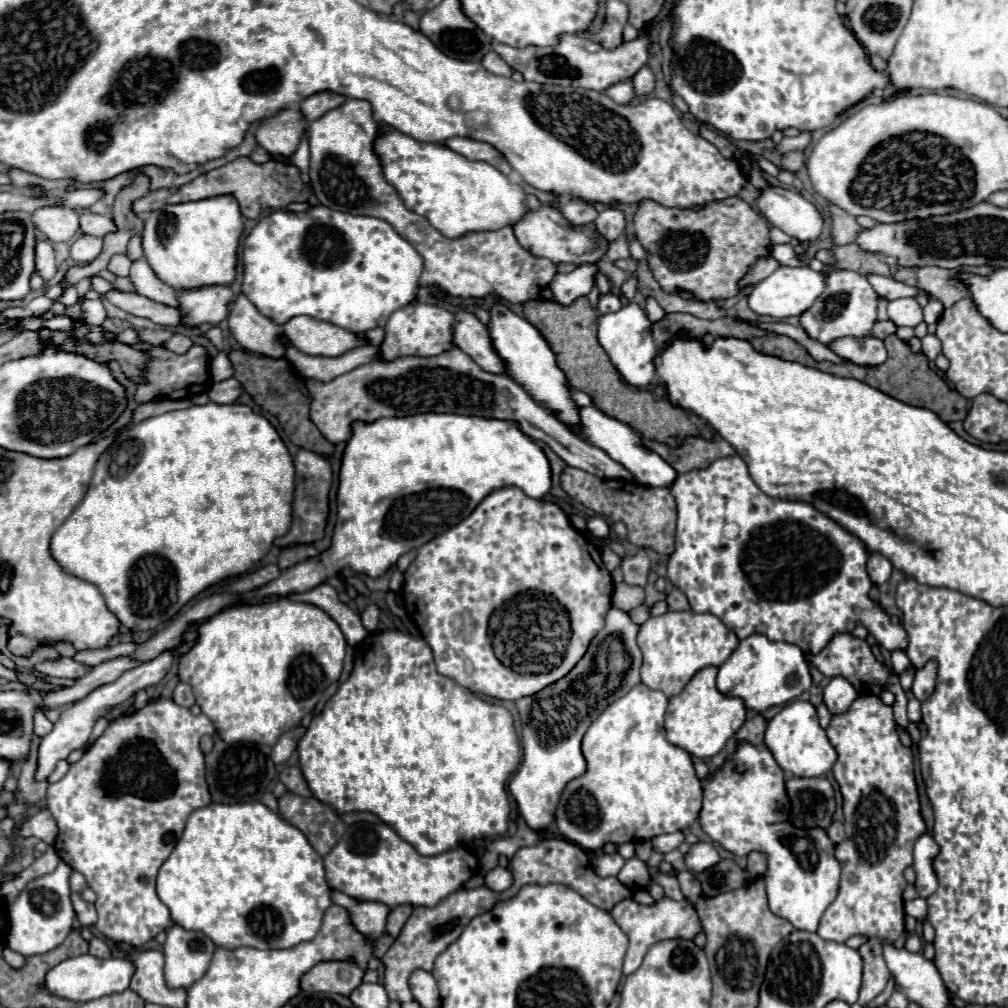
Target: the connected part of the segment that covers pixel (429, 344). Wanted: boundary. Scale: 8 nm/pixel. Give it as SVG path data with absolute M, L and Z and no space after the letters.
M426 303L406 305L396 313L392 313L392 317L384 327L386 337L380 347L382 359L392 361L402 355L418 355L418 357L440 355L442 351L452 347L452 325L454 325L454 315L438 305L426 305Z

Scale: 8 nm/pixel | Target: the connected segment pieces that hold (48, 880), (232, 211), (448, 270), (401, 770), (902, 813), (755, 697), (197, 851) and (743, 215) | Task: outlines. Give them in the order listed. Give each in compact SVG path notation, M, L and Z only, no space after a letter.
M60 861L60 865L52 873L32 879L16 897L16 901L8 907L10 929L6 933L6 943L12 951L24 957L32 957L58 947L66 939L74 923L74 907L70 901L68 885L70 873L72 869L64 861Z
M220 195L152 211L144 223L142 247L154 273L174 289L230 285L236 275L236 251L242 229L238 201L232 195Z
M348 99L344 105L310 123L310 179L322 205L352 215L372 215L388 221L422 255L422 287L438 287L448 295L462 299L500 295L510 303L524 303L550 285L556 275L556 265L528 253L516 241L510 225L496 231L466 233L448 239L424 217L406 209L396 189L384 179L378 157L372 151L372 141L378 137L378 129L380 125L372 119L370 103L360 99Z
M384 631L384 633L370 633L356 649L354 649L354 669L348 681L340 685L340 689L328 699L324 711L316 715L306 731L306 735L298 743L298 755L300 755L300 767L302 773L314 793L316 799L322 803L334 807L338 813L348 811L370 811L378 815L386 825L390 825L404 841L416 847L420 855L440 855L448 849L454 849L462 843L470 843L474 839L482 837L500 837L508 831L508 817L510 817L510 803L506 793L508 777L518 769L520 765L520 743L514 729L512 715L506 707L488 703L480 697L476 697L470 689L458 685L450 677L444 677L436 671L432 649L422 637L414 637L400 631Z
M860 695L846 713L834 715L828 729L828 739L838 751L838 761L834 763L834 777L840 785L844 797L844 827L846 839L836 845L836 859L842 865L840 877L840 893L832 901L832 905L824 911L818 935L828 941L844 943L852 935L866 935L868 943L864 943L858 951L864 957L864 979L860 989L858 1003L866 1007L876 995L880 995L890 979L888 967L882 957L882 939L898 939L904 931L904 903L902 891L908 885L904 879L904 869L912 865L912 847L920 835L926 833L926 823L920 813L920 797L914 779L914 763L910 747L904 747L896 733L896 721L892 707L884 705L880 697Z
M760 633L742 639L734 653L720 665L718 689L728 697L740 697L748 709L764 713L768 707L786 705L810 689L810 665L798 645L786 641L770 641Z
M250 801L250 803L238 803L238 805L224 805L224 803L210 803L208 807L196 809L186 823L184 835L180 837L178 845L174 847L172 855L166 859L166 863L160 867L158 873L158 897L162 899L162 903L170 909L172 921L182 925L184 929L196 929L206 933L218 947L224 949L236 949L236 947L256 947L256 949L286 949L286 947L294 947L298 943L304 941L312 941L316 937L316 933L320 931L322 925L322 917L324 911L332 905L330 893L332 889L328 887L326 879L324 879L324 861L322 857L312 849L312 845L308 843L306 835L296 829L294 825L290 825L288 821L284 821L278 813L274 813L272 809L268 809L264 803L260 801Z
M740 197L710 201L700 209L664 207L644 199L634 215L636 237L646 249L646 261L666 293L684 289L700 301L738 295L738 281L748 267L770 253L768 223Z

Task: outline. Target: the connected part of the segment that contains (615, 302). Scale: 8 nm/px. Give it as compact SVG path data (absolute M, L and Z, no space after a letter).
M608 293L608 295L602 295L600 297L600 303L598 303L598 313L612 313L612 311L618 311L622 307L622 299L614 293Z

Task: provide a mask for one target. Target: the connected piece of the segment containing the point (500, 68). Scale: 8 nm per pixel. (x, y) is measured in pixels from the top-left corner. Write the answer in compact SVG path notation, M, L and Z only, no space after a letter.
M494 51L486 53L486 57L482 59L482 65L484 65L484 69L488 69L488 71L494 73L494 75L510 77L510 75L514 73L514 69L512 69L512 67L498 55L498 53L494 53Z

